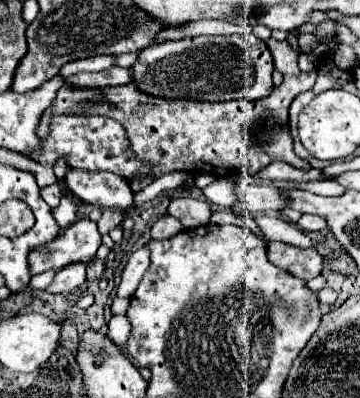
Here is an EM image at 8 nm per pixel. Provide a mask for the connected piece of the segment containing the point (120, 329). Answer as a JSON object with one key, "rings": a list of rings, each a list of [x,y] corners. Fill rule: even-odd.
{"rings":[[[112,316],[108,322],[108,338],[120,348],[126,348],[126,342],[130,338],[130,322],[126,316]]]}

